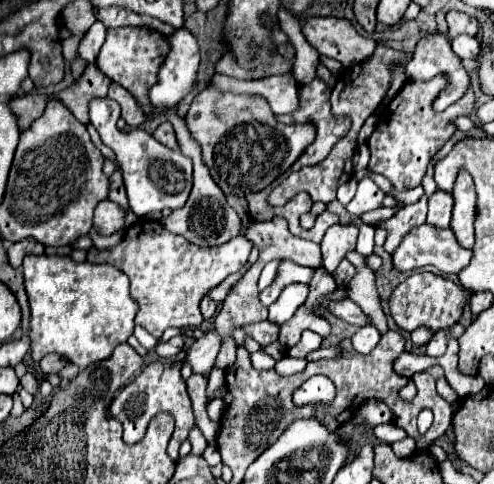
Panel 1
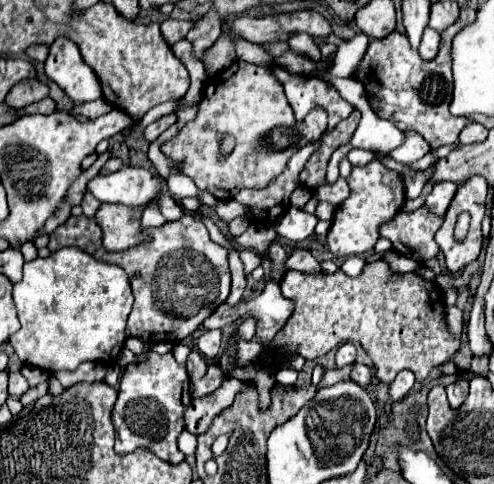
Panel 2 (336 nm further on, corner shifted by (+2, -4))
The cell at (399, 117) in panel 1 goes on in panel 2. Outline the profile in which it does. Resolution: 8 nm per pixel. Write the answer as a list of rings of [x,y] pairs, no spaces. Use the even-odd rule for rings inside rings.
[[[369,162],[367,166],[353,166],[349,178],[349,198],[343,200],[333,216],[333,226],[327,232],[327,248],[335,256],[355,256],[373,250],[379,238],[379,224],[391,220],[405,204],[403,178],[397,172],[387,172],[381,162]]]

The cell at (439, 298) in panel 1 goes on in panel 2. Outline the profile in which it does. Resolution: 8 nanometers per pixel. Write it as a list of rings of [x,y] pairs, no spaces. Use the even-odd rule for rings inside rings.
[[[345,366],[345,368],[329,368],[329,370],[325,370],[325,374],[323,374],[323,378],[321,378],[321,382],[317,384],[317,390],[321,388],[321,386],[331,386],[331,384],[335,384],[335,382],[339,382],[339,380],[349,380],[349,370],[351,370],[351,366]]]

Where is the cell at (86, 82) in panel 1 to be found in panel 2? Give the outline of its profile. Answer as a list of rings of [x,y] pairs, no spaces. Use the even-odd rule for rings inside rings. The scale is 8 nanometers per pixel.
[[[37,78],[33,80],[21,80],[21,84],[15,84],[13,90],[9,90],[9,96],[5,98],[5,104],[11,108],[21,108],[33,102],[39,102],[49,96],[49,86]]]

